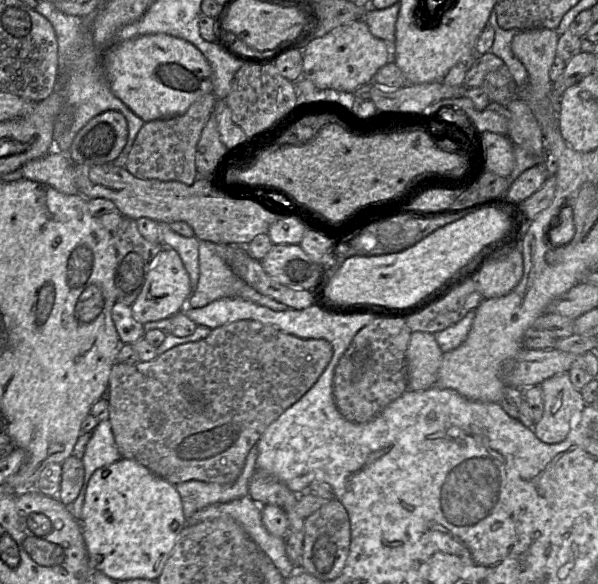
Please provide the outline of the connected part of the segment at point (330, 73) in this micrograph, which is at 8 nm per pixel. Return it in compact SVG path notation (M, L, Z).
M356 20L309 40L303 49L303 77L312 81L319 89L353 93L359 86L371 83L381 67L394 62L394 56L394 42L376 38L364 20Z

